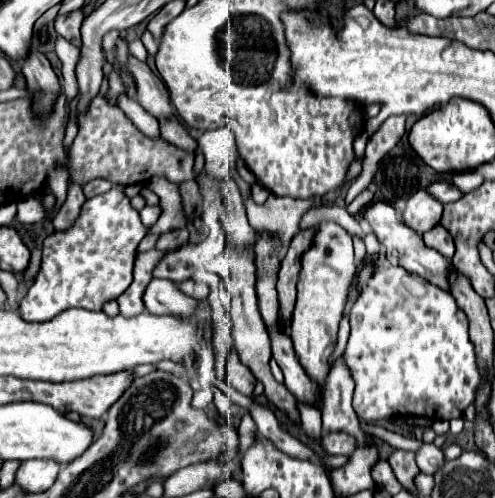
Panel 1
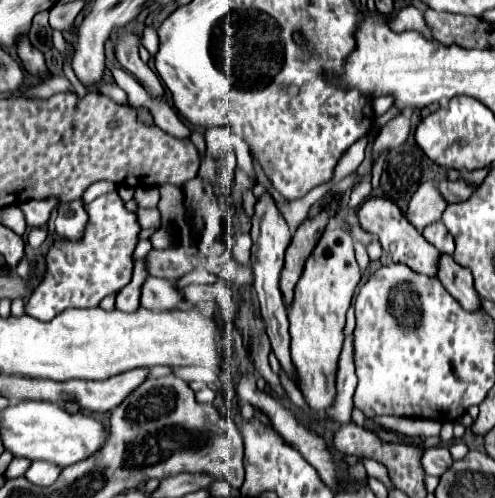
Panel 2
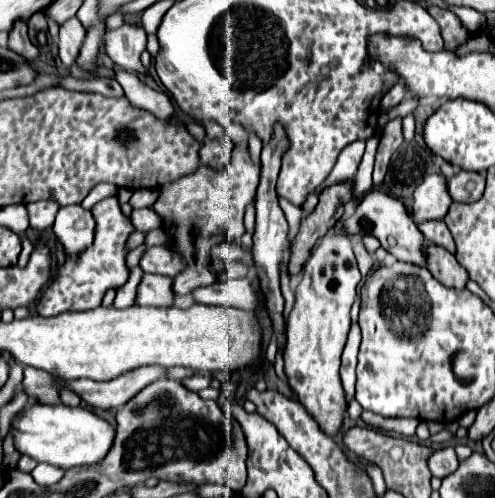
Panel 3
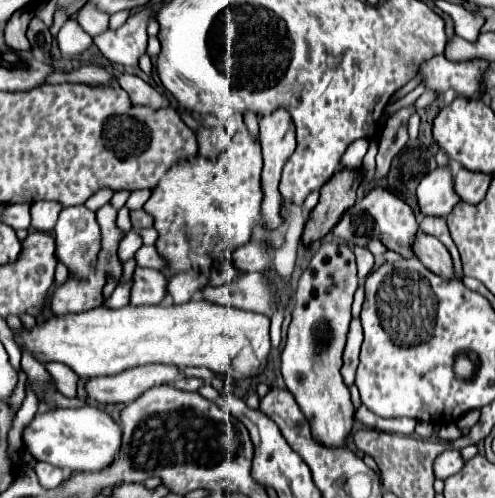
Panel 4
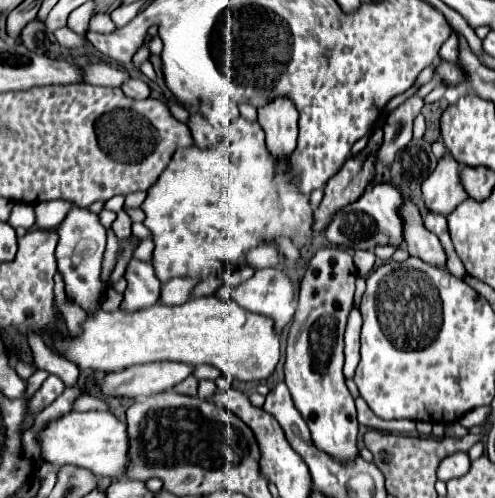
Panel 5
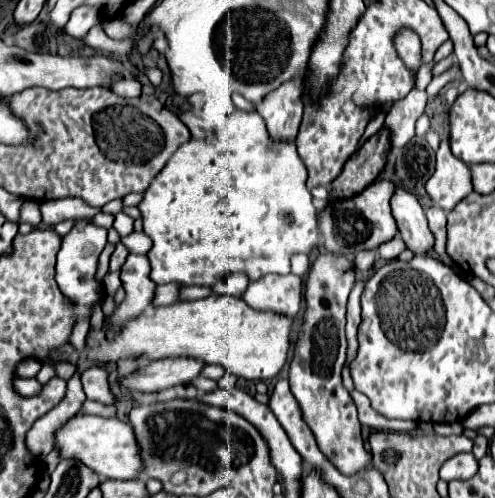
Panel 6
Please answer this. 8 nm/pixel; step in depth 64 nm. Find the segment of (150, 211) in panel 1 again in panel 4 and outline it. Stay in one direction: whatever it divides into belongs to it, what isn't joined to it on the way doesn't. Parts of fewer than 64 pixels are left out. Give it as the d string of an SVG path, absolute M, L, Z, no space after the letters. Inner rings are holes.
M132 210L130 212L130 218L132 218L132 228L138 230L138 228L152 228L152 216L146 212L146 210Z

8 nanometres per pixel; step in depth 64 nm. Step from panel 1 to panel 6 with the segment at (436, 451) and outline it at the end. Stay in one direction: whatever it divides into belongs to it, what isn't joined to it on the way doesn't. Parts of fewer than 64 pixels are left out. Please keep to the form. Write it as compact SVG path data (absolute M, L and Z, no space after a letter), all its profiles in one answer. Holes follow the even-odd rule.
M456 454L450 460L446 460L440 468L440 478L450 482L450 480L468 480L476 472L478 460L474 454Z

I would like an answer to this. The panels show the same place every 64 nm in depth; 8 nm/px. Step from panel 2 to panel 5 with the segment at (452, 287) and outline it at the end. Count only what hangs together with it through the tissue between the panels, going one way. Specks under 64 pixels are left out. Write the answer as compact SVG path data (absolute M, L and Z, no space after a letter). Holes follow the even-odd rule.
M406 200L404 206L400 208L400 216L406 222L404 238L406 238L406 250L410 252L410 256L416 256L432 266L446 266L444 248L438 236L424 228L418 208Z

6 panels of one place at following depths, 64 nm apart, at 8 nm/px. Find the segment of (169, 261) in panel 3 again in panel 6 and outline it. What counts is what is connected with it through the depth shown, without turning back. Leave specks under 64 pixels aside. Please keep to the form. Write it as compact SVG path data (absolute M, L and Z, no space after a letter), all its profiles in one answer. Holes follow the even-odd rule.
M132 232L130 236L122 238L122 244L130 254L146 254L152 248L152 240L144 232Z

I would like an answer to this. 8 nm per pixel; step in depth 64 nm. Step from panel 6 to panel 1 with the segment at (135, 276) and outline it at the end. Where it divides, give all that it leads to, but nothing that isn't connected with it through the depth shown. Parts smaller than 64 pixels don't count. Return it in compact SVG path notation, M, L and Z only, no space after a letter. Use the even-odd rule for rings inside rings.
M154 278L146 292L144 292L146 310L158 316L178 316L178 318L192 318L200 308L198 300L184 296L172 280Z

